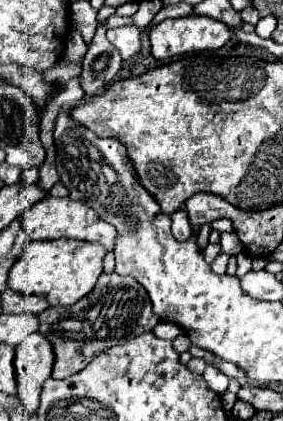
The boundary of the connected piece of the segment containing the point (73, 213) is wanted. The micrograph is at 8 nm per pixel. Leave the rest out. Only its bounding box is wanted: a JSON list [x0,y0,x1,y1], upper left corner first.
[23,197,117,251]

